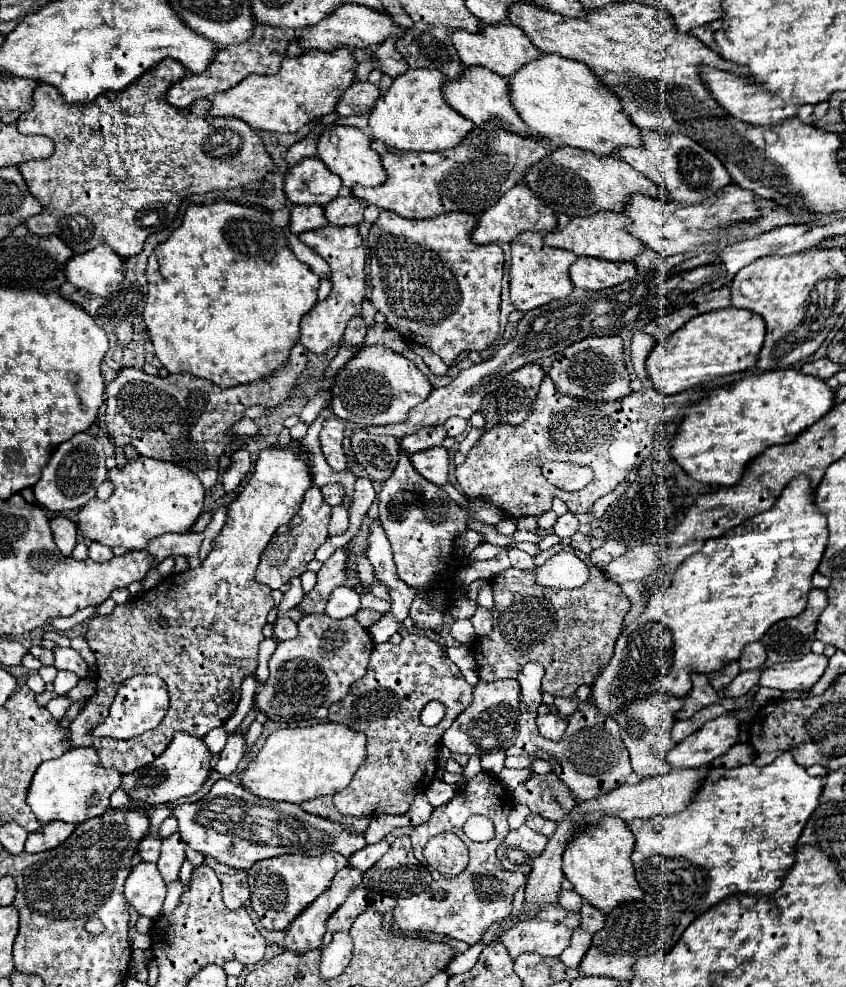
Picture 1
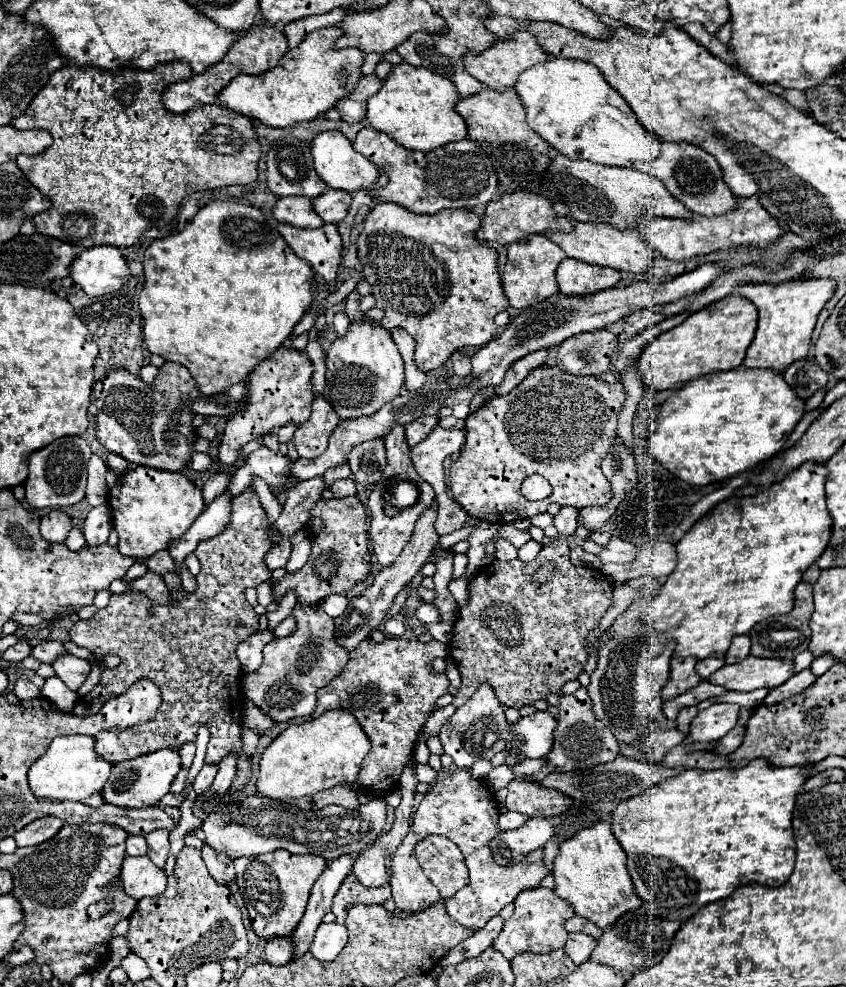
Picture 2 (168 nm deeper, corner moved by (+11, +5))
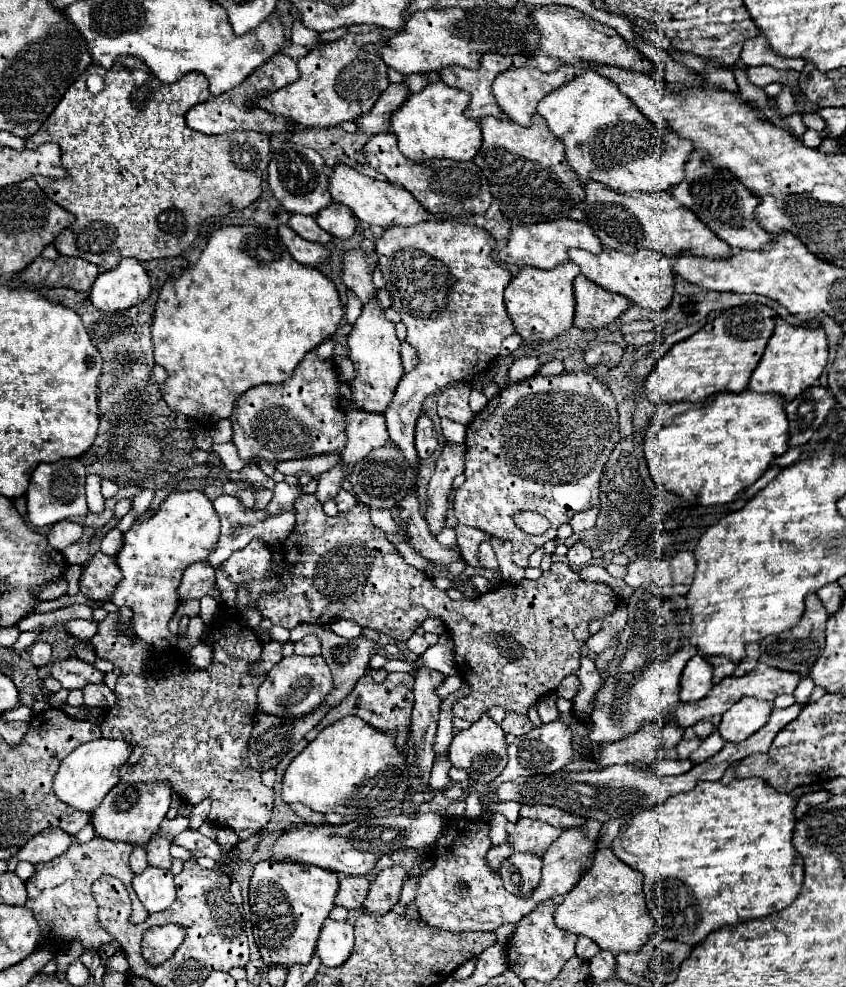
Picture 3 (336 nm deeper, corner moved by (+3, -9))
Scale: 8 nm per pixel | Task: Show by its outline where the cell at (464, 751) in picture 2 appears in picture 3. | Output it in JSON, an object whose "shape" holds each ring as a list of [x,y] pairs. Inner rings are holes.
{"shape":[[[482,715],[478,723],[474,723],[470,729],[458,733],[448,749],[448,757],[456,769],[464,769],[474,783],[490,783],[496,779],[502,769],[506,767],[506,739],[500,725],[496,725],[488,715]]]}

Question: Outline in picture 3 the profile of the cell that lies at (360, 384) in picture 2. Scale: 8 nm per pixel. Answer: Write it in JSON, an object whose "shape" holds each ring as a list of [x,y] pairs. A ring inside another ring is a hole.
{"shape":[[[376,295],[362,307],[362,315],[356,319],[352,333],[348,335],[348,349],[356,369],[356,377],[350,383],[354,403],[368,413],[384,413],[384,409],[390,405],[396,393],[396,385],[404,369],[400,361],[400,341],[396,337],[394,323],[386,319],[384,309],[378,305]]]}

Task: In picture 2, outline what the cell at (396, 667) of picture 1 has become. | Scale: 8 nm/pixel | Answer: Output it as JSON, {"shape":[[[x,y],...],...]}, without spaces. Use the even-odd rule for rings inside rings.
{"shape":[[[368,637],[366,641],[362,641],[362,645],[358,645],[354,651],[350,651],[350,659],[348,659],[346,667],[342,669],[342,673],[334,681],[330,681],[330,685],[326,685],[324,689],[318,691],[318,705],[316,705],[316,711],[312,713],[312,717],[320,717],[322,713],[326,713],[326,709],[348,711],[358,719],[358,723],[362,725],[362,729],[368,735],[370,745],[372,745],[370,753],[366,755],[364,763],[362,763],[356,785],[348,787],[348,789],[354,789],[358,793],[368,791],[374,797],[386,797],[388,793],[398,791],[400,773],[406,767],[406,763],[410,763],[410,759],[414,757],[418,731],[426,723],[436,701],[448,693],[450,681],[448,681],[446,673],[434,673],[434,667],[432,667],[432,661],[436,657],[444,657],[446,651],[448,651],[448,647],[438,641],[420,643],[420,641],[410,641],[410,639],[386,637],[382,643],[374,643]]]}

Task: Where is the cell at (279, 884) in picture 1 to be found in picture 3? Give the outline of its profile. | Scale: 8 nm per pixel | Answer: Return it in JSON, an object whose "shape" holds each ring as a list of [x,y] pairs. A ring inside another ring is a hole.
{"shape":[[[262,861],[254,867],[254,875],[250,879],[250,911],[254,923],[254,941],[262,955],[262,961],[282,967],[294,967],[302,963],[310,963],[318,935],[324,919],[330,915],[334,907],[334,895],[338,893],[338,875],[330,869],[314,867],[308,863],[290,863],[290,861]]]}

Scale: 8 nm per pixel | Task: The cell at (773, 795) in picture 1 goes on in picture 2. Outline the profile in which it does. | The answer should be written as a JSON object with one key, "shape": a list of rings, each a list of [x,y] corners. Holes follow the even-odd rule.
{"shape":[[[754,759],[750,761],[746,767],[740,769],[714,769],[714,771],[704,771],[704,769],[684,769],[682,773],[662,779],[660,783],[652,785],[650,789],[646,789],[642,795],[636,795],[624,803],[620,803],[614,811],[612,811],[612,831],[616,835],[616,839],[620,841],[622,849],[628,855],[628,873],[632,877],[634,883],[634,891],[640,895],[642,901],[660,901],[658,913],[666,919],[678,919],[678,921],[686,921],[690,919],[700,907],[724,899],[728,897],[738,885],[746,885],[746,883],[760,883],[766,887],[780,887],[784,885],[784,881],[790,877],[792,869],[794,869],[794,861],[796,861],[796,843],[794,843],[794,835],[792,835],[792,811],[794,811],[794,801],[796,795],[800,791],[800,787],[804,785],[804,781],[808,779],[808,771],[806,767],[772,767],[770,761],[762,761]]]}

